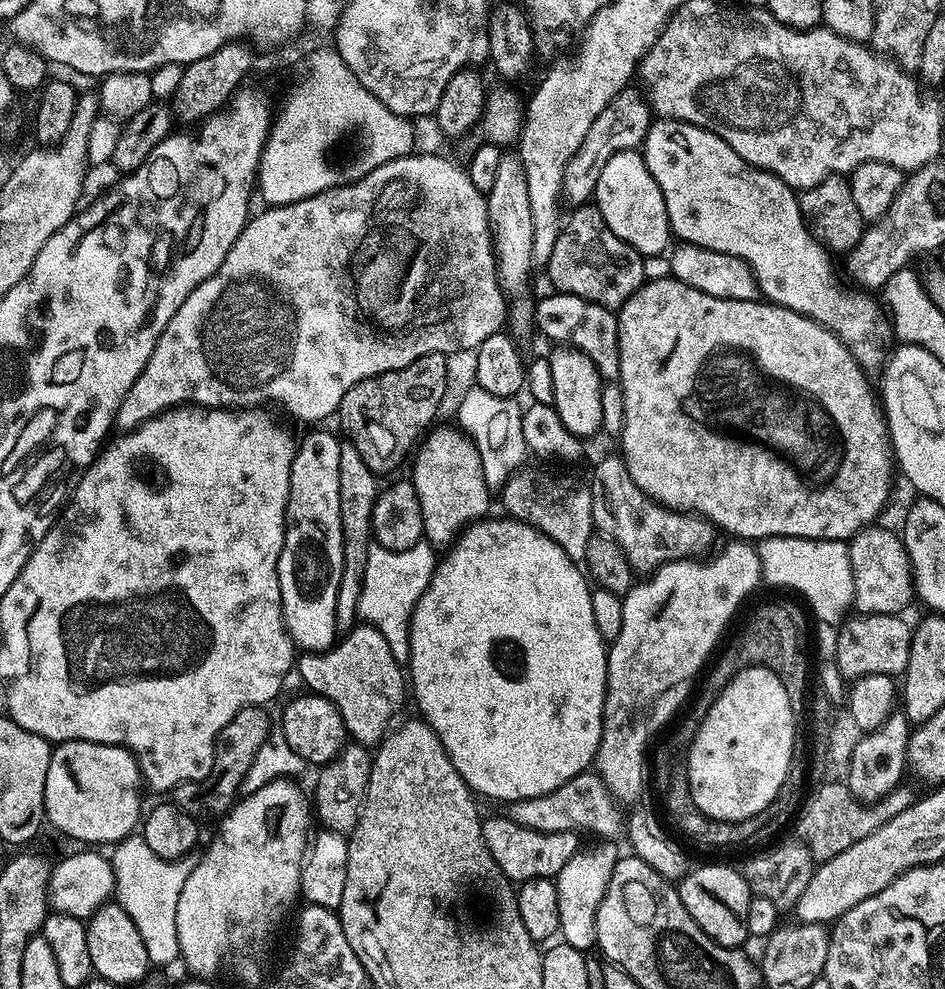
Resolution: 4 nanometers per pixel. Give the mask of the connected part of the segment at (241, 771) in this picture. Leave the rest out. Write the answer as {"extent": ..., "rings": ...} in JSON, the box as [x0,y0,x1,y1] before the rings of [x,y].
{"extent":[174,707,274,821],"rings":[[[263,707],[240,708],[234,718],[220,731],[220,737],[216,739],[216,757],[210,774],[201,780],[192,780],[188,784],[180,784],[174,790],[174,802],[179,808],[196,817],[197,821],[215,821],[224,815],[241,795],[242,780],[246,778],[246,772],[254,763],[254,756],[258,750],[268,741],[274,724],[268,721],[268,716]]]}

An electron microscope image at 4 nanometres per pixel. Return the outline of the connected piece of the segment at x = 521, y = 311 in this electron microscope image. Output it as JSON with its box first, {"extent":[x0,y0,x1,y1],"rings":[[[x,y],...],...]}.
{"extent":[486,155,536,342],"rings":[[[501,155],[494,186],[486,194],[488,202],[488,229],[492,235],[492,253],[496,255],[496,277],[506,297],[508,319],[506,328],[517,341],[523,342],[534,332],[536,300],[528,289],[534,265],[534,218],[530,206],[528,174],[519,155]]]}

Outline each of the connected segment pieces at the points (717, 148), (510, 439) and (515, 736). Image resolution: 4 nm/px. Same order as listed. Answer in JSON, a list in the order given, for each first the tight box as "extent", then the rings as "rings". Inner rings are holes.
[{"extent":[642,119,894,370],"rings":[[[653,119],[642,145],[642,155],[646,166],[650,170],[650,174],[654,174],[654,182],[658,182],[658,190],[662,190],[662,198],[666,202],[668,226],[671,235],[675,237],[677,241],[685,244],[693,244],[694,246],[702,246],[706,250],[718,250],[722,254],[734,254],[747,261],[752,267],[752,272],[756,275],[756,280],[760,283],[761,293],[763,293],[771,303],[781,304],[784,308],[794,310],[798,314],[802,314],[806,318],[818,322],[822,327],[829,328],[835,336],[848,347],[850,354],[860,363],[861,368],[871,370],[871,368],[877,367],[877,369],[879,369],[881,365],[887,361],[890,355],[888,343],[893,343],[894,333],[881,301],[877,299],[877,297],[876,301],[875,298],[872,297],[875,295],[873,295],[871,291],[861,290],[856,286],[853,286],[854,288],[847,288],[847,286],[836,277],[836,268],[832,265],[833,257],[830,255],[828,249],[809,232],[808,225],[804,222],[804,215],[800,213],[800,202],[797,193],[789,184],[782,182],[773,172],[764,172],[761,168],[755,168],[753,164],[747,164],[725,140],[718,138],[718,134],[714,134],[710,130],[699,128],[693,124],[687,124],[681,120]]]},{"extent":[456,386,529,490],"rings":[[[469,386],[456,408],[459,425],[476,443],[478,454],[482,458],[482,474],[486,478],[489,490],[503,489],[504,483],[518,471],[521,471],[524,455],[529,455],[526,439],[522,436],[523,411],[519,399],[511,396],[490,394],[490,390],[482,390]]]},{"extent":[406,518,608,802],"rings":[[[481,518],[467,525],[445,551],[449,552],[445,556],[443,553],[442,559],[437,563],[432,582],[420,595],[420,601],[416,603],[412,615],[410,654],[406,668],[410,673],[411,695],[412,692],[416,695],[416,704],[420,707],[419,715],[438,734],[450,762],[454,762],[454,770],[458,770],[460,777],[477,797],[489,796],[492,800],[511,802],[550,794],[550,790],[558,790],[558,786],[562,786],[579,772],[589,771],[593,767],[604,725],[608,654],[606,641],[602,634],[598,634],[598,626],[594,626],[592,588],[581,565],[570,559],[566,550],[558,546],[558,542],[523,520],[492,519]]]}]

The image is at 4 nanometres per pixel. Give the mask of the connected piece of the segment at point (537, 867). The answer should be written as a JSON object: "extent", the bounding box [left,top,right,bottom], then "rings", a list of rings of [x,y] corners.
{"extent":[483,820,581,882],"rings":[[[513,820],[483,821],[484,841],[494,858],[498,862],[500,873],[513,882],[523,882],[534,878],[555,878],[566,862],[581,851],[581,837],[574,832],[539,832],[530,830],[526,826],[518,826]]]}

